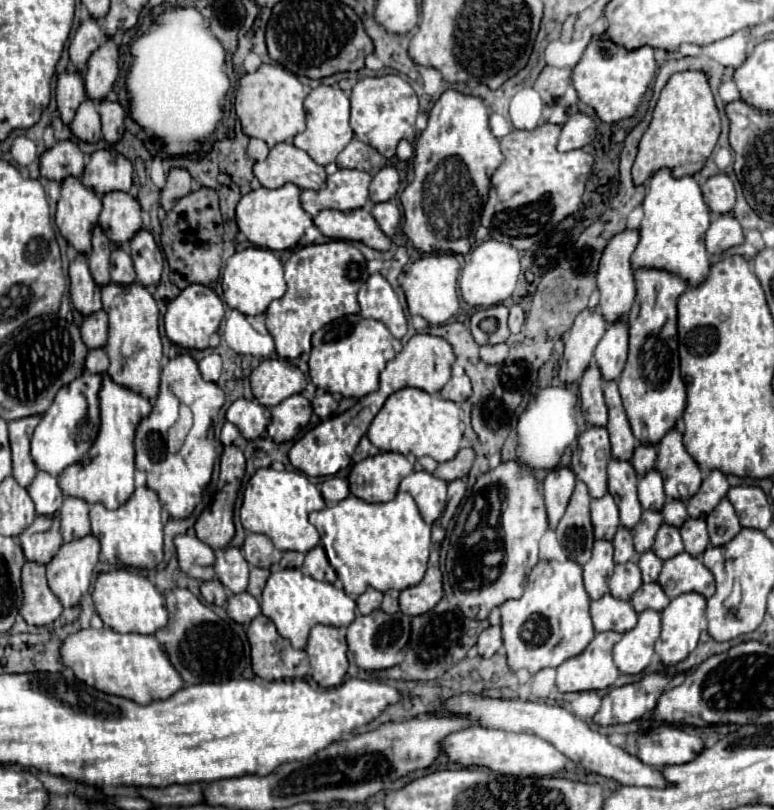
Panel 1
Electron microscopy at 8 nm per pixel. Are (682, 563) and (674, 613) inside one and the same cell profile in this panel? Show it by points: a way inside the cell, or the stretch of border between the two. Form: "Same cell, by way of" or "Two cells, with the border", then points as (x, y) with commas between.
Two cells, with the border (670, 599), (677, 598), (677, 596), (689, 592), (696, 592), (697, 594), (701, 594), (701, 596), (704, 596), (706, 599)

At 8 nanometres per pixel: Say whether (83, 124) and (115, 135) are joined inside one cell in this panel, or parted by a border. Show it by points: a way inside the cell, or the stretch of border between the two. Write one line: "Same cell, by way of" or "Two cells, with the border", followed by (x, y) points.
Two cells, with the border (97, 104), (99, 116), (101, 119), (102, 138)

